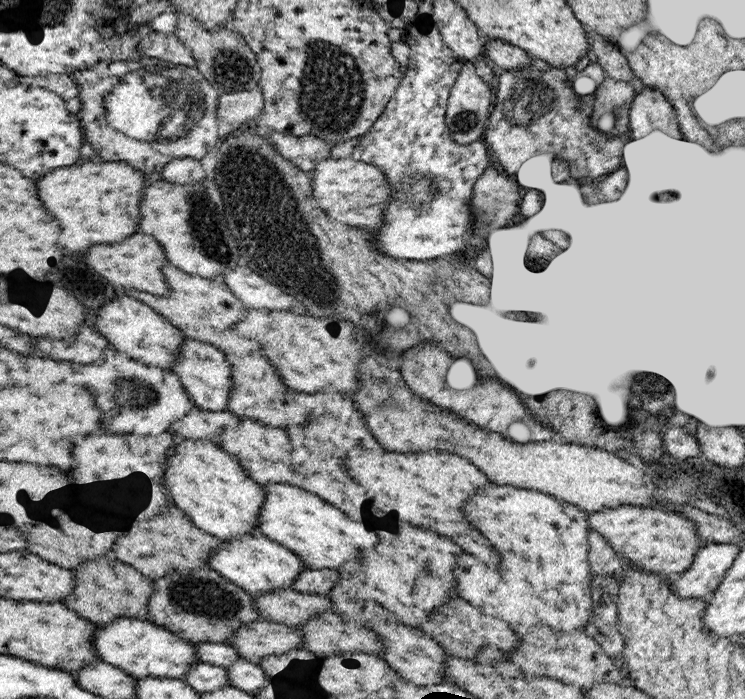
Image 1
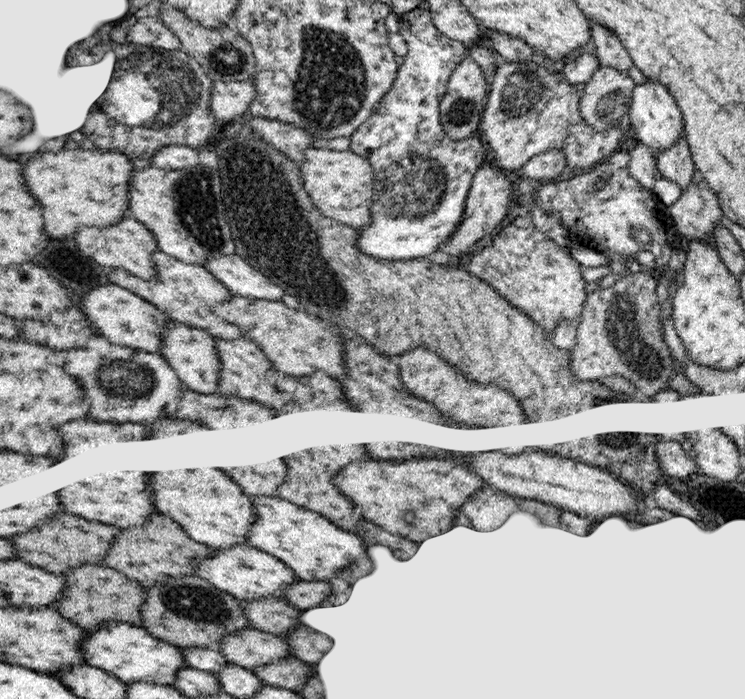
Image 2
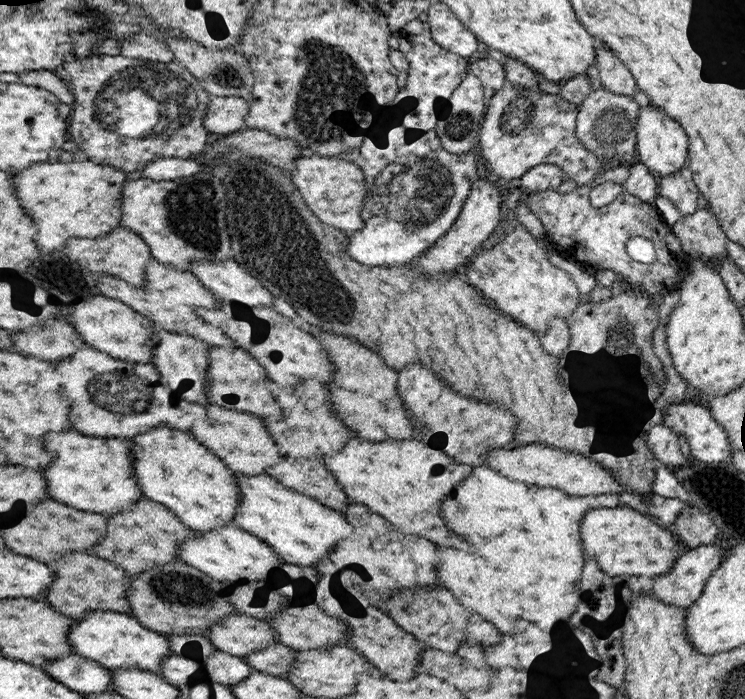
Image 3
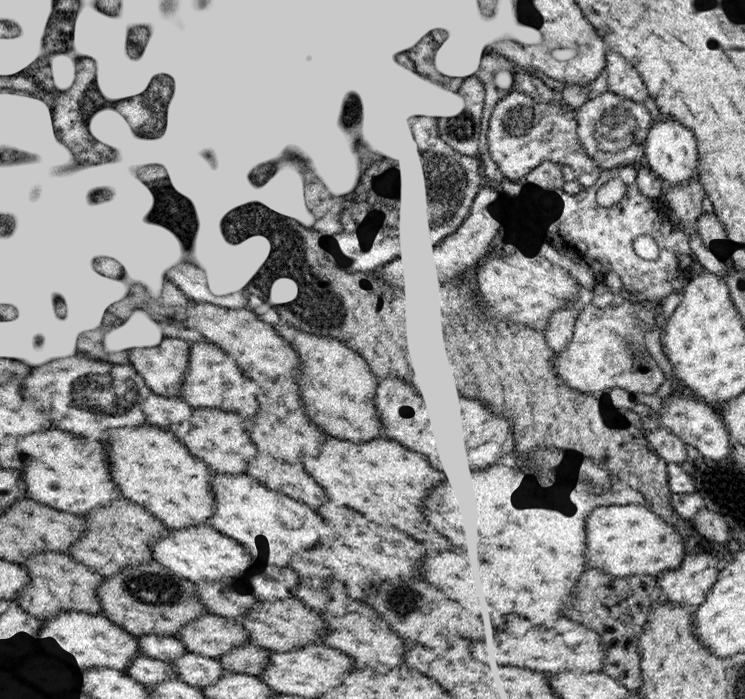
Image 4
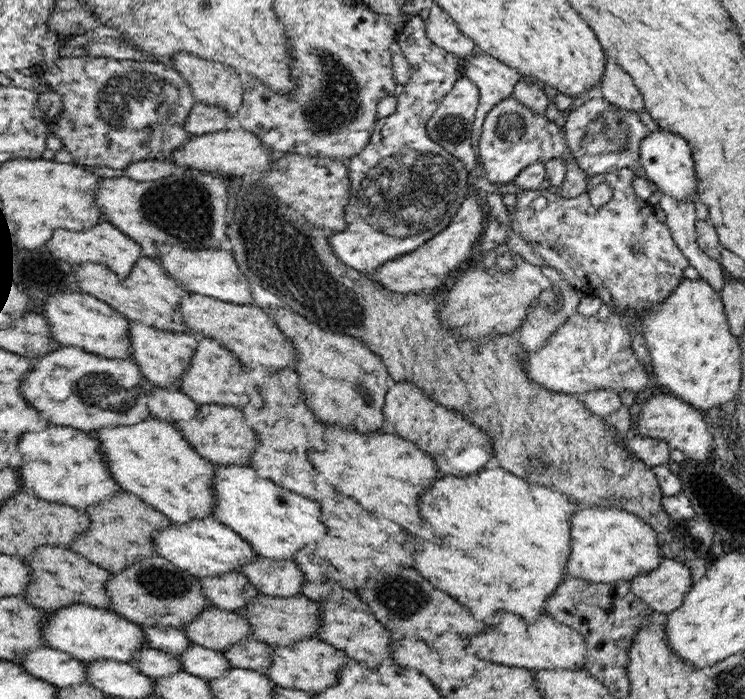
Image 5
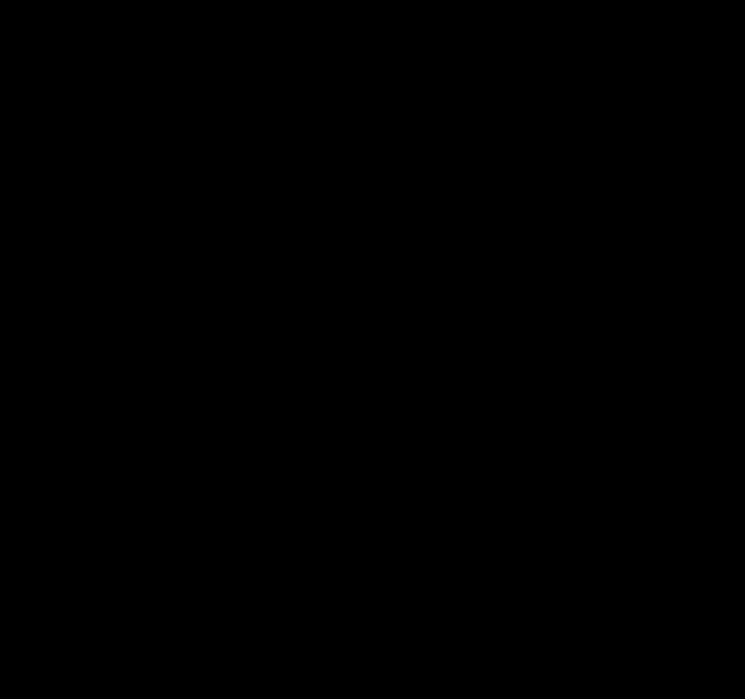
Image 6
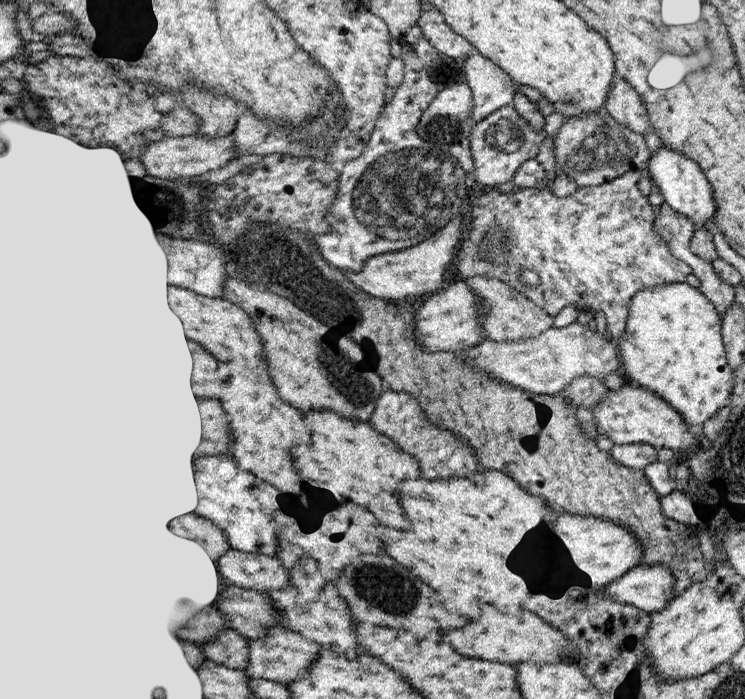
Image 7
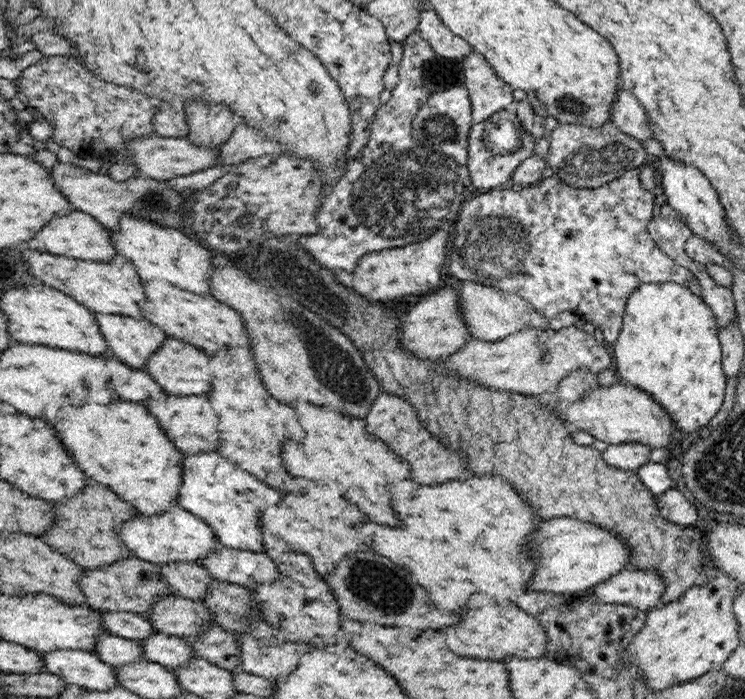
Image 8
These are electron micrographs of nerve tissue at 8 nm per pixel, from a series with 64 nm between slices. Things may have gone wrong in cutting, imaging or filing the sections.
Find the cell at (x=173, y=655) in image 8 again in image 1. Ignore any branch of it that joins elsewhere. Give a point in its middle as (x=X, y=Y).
(x=246, y=675)

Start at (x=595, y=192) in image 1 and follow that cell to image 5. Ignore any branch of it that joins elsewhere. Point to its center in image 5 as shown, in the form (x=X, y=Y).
(x=590, y=246)

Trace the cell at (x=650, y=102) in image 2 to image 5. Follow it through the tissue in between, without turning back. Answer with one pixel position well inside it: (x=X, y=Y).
(x=665, y=157)

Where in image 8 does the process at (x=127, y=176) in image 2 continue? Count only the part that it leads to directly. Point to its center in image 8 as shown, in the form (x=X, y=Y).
(x=15, y=193)

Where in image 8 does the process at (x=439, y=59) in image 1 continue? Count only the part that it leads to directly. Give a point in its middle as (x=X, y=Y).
(x=398, y=192)

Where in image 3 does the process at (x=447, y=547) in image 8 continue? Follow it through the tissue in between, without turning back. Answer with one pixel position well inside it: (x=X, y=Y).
(x=531, y=536)

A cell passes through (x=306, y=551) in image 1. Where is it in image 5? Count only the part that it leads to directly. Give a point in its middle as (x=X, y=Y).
(x=278, y=525)

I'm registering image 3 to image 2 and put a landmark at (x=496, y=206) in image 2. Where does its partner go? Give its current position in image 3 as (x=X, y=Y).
(x=497, y=211)

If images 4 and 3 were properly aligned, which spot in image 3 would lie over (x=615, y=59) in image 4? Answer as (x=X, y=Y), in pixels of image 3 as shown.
(x=608, y=61)

